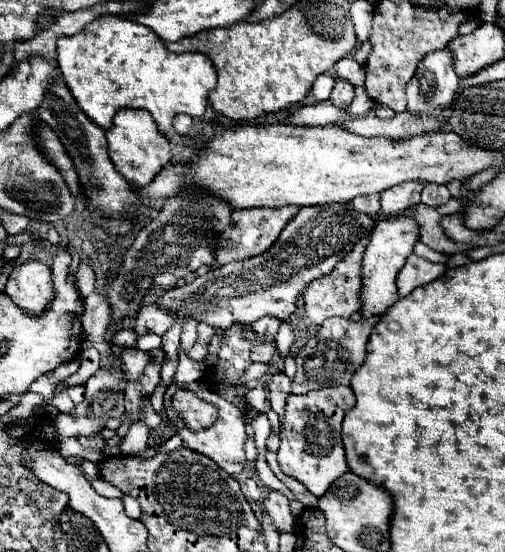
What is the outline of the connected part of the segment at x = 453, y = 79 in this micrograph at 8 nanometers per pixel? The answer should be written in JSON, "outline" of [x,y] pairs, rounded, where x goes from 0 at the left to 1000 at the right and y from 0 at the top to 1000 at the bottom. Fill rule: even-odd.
{"outline":[[[861,92],[842,100],[826,118],[826,132],[806,150],[806,201],[822,208],[873,205],[897,190],[909,143],[897,129],[889,92]]]}

